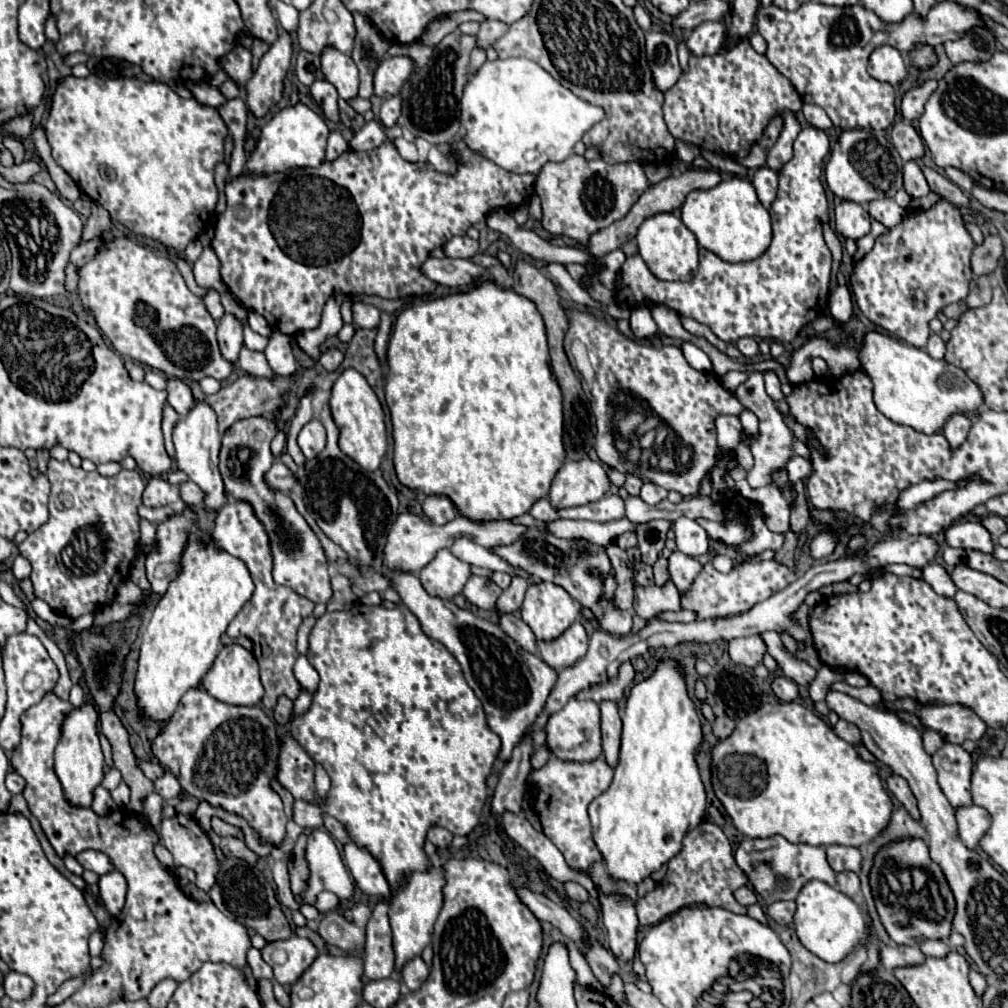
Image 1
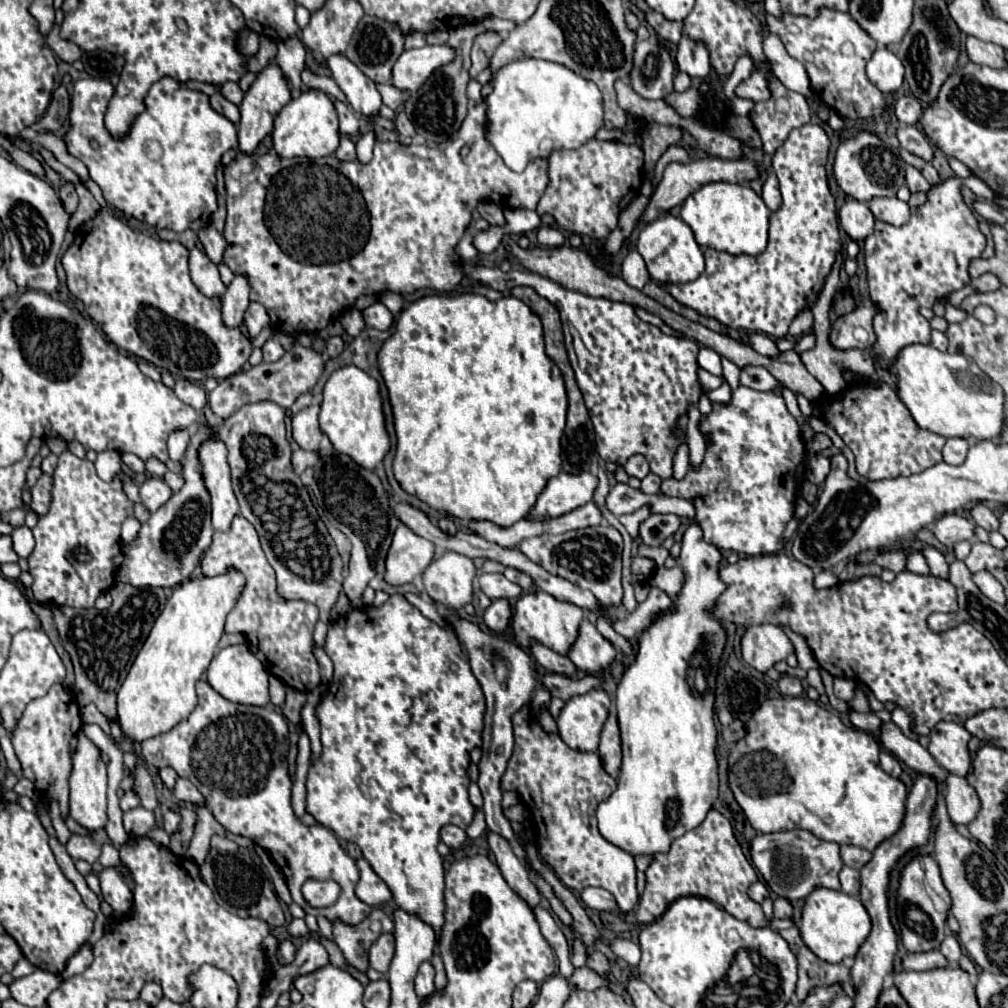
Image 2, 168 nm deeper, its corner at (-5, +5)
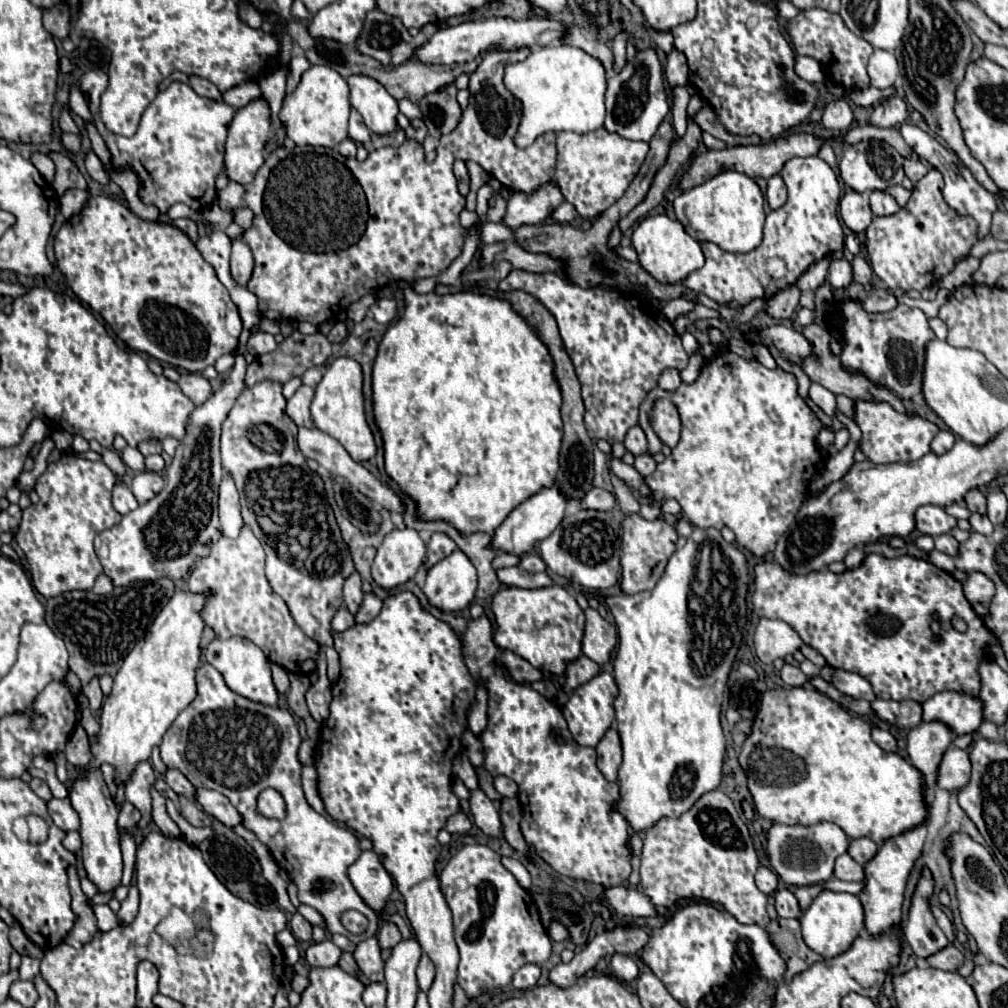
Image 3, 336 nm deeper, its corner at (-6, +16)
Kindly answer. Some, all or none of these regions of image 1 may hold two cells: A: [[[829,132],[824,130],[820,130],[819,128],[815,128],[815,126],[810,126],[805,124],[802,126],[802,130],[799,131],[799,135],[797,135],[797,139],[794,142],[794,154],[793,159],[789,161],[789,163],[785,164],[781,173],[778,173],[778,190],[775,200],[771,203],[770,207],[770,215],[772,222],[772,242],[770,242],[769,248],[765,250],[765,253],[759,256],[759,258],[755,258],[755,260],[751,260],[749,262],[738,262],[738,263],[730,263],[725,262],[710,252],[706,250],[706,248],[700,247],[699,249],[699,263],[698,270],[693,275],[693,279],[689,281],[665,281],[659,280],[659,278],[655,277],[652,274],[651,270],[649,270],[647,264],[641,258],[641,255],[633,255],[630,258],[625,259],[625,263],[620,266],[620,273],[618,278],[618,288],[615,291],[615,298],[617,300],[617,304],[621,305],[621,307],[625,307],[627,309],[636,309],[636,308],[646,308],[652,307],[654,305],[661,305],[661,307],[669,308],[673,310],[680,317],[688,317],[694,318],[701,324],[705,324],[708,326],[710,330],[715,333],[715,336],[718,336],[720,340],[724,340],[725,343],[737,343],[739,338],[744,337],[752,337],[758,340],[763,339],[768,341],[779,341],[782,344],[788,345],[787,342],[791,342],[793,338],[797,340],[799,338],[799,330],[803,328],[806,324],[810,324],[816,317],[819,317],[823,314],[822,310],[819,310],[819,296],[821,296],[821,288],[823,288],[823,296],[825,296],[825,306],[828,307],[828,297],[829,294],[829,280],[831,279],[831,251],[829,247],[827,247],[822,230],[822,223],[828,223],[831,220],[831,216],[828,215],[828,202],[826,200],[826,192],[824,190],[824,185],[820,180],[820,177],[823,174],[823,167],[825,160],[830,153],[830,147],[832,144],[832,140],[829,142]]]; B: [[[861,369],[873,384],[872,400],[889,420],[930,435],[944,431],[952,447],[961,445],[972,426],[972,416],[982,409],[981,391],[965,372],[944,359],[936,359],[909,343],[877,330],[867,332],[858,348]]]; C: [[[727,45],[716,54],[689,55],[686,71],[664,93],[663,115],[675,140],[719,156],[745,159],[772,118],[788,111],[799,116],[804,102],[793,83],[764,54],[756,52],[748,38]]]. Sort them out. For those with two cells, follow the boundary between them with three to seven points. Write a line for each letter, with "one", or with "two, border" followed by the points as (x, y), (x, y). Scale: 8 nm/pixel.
A: one
B: two, border (971, 416), (963, 411), (953, 413), (946, 420), (943, 429)
C: one

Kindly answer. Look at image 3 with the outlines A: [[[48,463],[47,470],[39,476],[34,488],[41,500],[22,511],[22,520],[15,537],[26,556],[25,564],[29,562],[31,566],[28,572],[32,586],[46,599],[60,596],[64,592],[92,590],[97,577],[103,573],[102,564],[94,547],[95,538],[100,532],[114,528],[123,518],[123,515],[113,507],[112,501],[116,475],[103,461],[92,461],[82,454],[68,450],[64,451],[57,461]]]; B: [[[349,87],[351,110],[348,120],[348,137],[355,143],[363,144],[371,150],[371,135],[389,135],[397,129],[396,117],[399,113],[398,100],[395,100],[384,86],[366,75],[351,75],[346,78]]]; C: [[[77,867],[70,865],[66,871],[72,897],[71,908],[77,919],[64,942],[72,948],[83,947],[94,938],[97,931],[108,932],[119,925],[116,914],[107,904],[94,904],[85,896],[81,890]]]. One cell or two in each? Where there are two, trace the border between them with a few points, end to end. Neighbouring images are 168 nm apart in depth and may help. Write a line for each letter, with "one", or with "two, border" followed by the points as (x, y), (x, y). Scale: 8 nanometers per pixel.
A: one
B: two, border (352, 108), (360, 115), (363, 123), (372, 133)
C: two, border (92, 903), (92, 910), (96, 918), (98, 930)

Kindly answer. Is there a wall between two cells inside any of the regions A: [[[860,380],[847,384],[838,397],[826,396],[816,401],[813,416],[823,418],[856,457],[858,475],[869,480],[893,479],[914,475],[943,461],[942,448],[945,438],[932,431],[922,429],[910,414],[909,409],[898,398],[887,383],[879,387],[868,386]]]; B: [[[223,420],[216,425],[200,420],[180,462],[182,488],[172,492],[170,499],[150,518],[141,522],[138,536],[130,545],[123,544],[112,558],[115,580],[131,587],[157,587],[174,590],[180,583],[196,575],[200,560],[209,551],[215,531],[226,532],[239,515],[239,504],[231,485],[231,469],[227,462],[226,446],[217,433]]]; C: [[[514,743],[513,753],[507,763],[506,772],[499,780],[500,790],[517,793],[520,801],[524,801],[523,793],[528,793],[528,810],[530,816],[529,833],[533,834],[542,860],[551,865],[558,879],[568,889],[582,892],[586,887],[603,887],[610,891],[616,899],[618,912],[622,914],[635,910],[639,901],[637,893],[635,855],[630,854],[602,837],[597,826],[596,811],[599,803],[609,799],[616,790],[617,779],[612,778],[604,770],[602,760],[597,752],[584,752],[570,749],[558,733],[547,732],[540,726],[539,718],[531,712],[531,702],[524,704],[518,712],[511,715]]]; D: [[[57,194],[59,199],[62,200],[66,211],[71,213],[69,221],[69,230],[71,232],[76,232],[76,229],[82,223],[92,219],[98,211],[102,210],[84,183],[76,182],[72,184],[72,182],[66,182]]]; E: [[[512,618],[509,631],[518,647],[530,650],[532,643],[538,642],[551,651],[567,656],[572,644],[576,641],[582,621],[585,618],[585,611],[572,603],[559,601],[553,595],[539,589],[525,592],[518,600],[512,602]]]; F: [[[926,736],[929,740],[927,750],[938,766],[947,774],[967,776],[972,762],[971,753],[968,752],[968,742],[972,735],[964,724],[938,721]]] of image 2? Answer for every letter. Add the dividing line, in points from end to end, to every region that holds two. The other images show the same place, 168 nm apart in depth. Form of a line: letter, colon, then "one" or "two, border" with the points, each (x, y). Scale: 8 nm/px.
A: one
B: two, border (216, 436), (207, 440), (198, 453), (203, 482), (210, 496), (210, 520), (215, 530)
C: one
D: two, border (75, 184), (74, 190), (78, 197), (78, 203), (72, 214)
E: one
F: one

